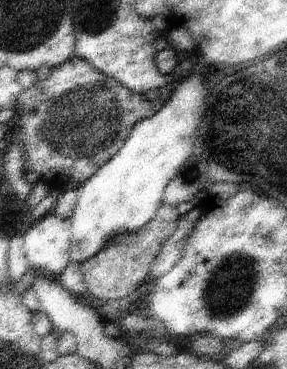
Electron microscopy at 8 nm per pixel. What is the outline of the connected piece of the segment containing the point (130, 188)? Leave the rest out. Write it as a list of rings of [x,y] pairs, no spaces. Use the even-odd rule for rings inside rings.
[[[199,75],[185,77],[167,103],[149,119],[139,121],[121,149],[111,157],[97,175],[79,187],[79,201],[69,217],[71,231],[71,261],[83,263],[95,257],[117,235],[129,235],[145,229],[163,205],[165,187],[177,175],[181,165],[189,161],[193,151],[195,131],[203,115],[203,99],[207,91]]]

